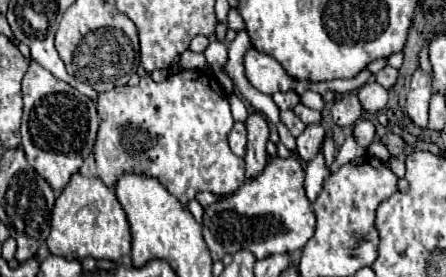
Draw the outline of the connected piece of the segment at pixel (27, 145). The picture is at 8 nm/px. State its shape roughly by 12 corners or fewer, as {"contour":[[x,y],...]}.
{"contour":[[36,62],[22,148],[60,194],[94,148],[98,110]]}

